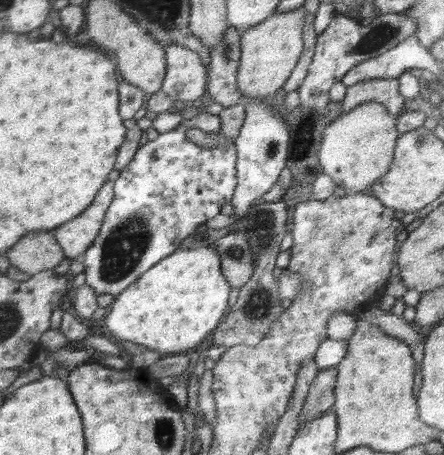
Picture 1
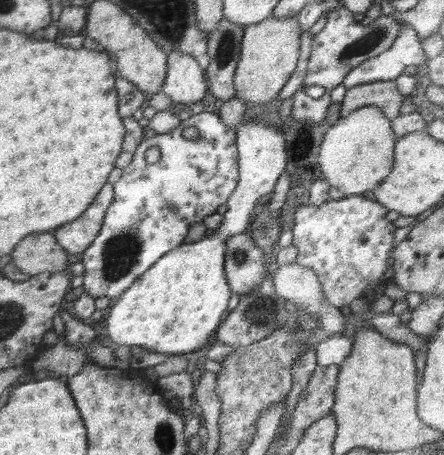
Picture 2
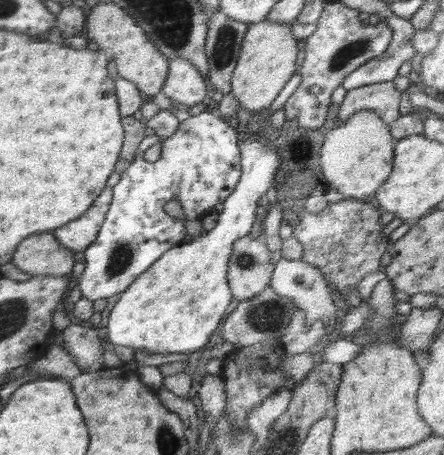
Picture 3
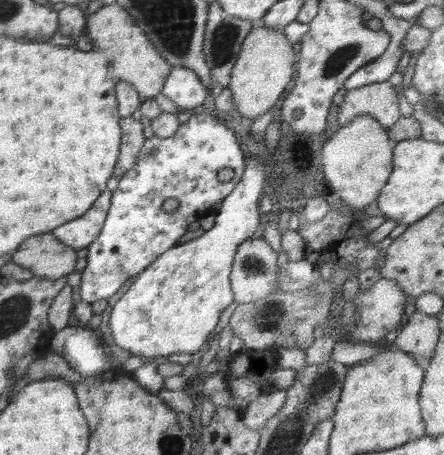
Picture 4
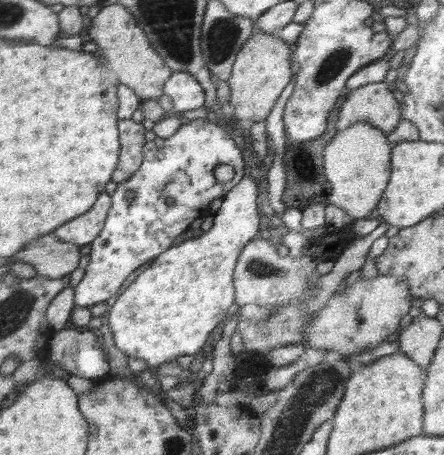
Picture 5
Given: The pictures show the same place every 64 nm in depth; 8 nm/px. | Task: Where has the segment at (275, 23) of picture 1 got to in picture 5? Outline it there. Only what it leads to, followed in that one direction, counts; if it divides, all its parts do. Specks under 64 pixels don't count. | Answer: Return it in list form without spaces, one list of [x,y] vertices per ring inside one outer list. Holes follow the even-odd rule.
[[[257,31],[253,33],[253,37],[241,49],[241,53],[233,64],[232,78],[227,80],[231,90],[228,107],[234,118],[243,124],[250,125],[264,120],[270,114],[284,86],[292,80],[292,76],[295,76],[290,70],[290,64],[292,64],[290,54],[292,52],[288,44],[276,34]]]

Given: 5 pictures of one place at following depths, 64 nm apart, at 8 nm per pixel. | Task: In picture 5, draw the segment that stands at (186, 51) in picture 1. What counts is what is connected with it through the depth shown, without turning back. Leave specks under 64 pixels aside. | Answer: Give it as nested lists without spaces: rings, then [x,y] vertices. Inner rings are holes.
[[[175,71],[165,86],[167,94],[175,103],[175,111],[186,112],[207,106],[208,93],[205,86],[191,72]]]

